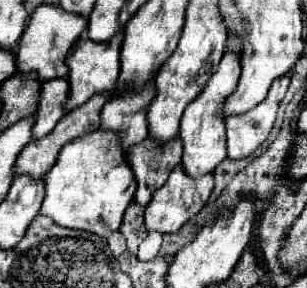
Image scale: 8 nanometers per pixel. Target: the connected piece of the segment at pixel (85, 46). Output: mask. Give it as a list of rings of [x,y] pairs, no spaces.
[[[117,32],[111,40],[105,42],[93,42],[89,38],[79,38],[73,48],[67,54],[67,66],[69,66],[69,84],[71,92],[67,98],[67,112],[85,104],[93,94],[97,92],[111,92],[117,84],[119,74],[119,48],[123,42],[123,32]]]

